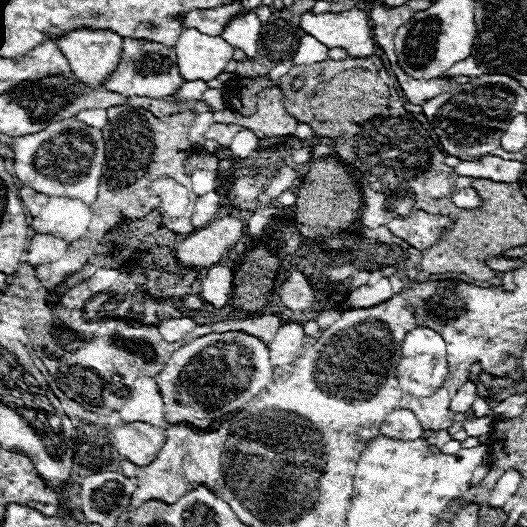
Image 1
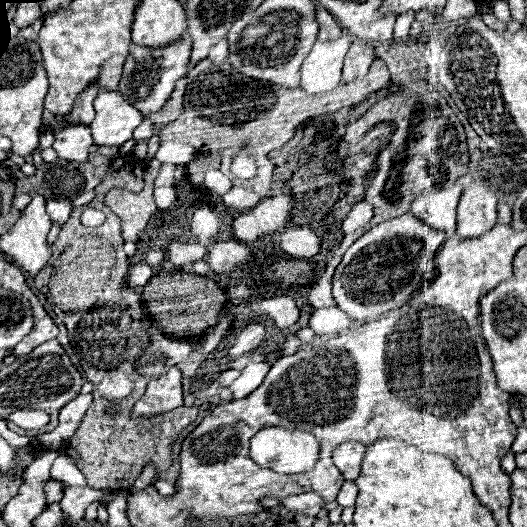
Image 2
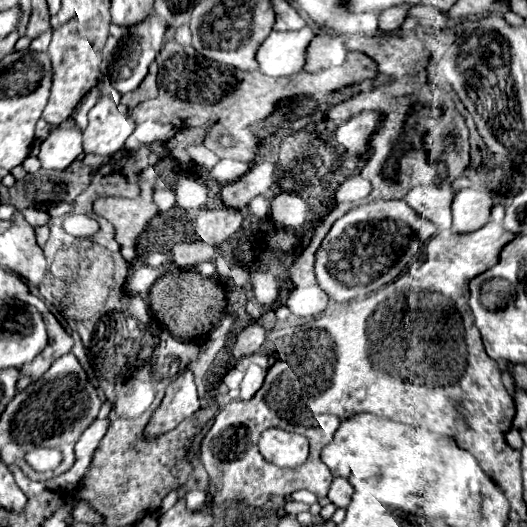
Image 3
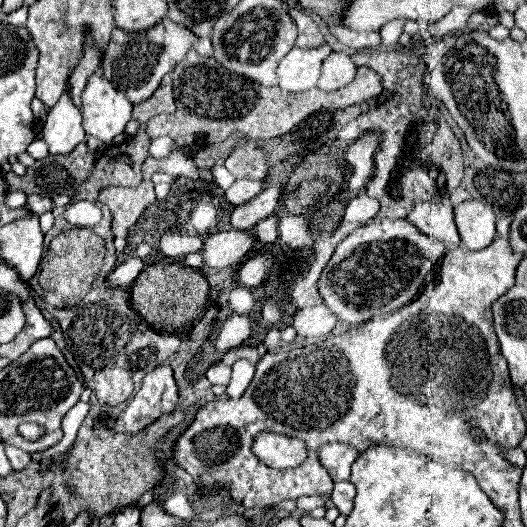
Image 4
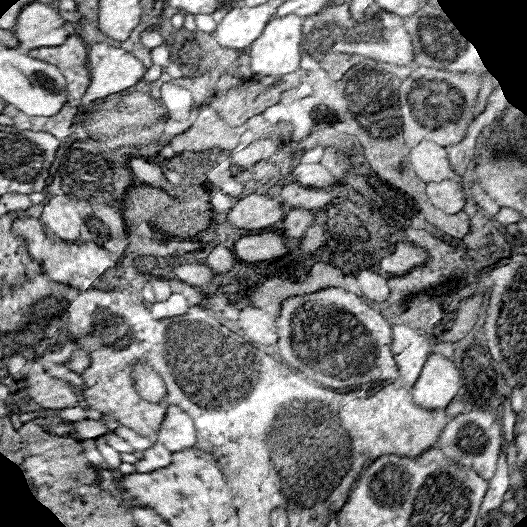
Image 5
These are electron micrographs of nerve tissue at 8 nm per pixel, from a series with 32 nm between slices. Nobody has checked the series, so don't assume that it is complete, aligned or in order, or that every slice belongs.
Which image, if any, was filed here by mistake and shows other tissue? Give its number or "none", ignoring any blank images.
none

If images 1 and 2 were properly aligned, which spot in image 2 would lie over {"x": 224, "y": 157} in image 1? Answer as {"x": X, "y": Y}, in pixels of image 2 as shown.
{"x": 186, "y": 188}

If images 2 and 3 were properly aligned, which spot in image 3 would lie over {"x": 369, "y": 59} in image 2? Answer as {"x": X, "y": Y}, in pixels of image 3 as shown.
{"x": 345, "y": 49}

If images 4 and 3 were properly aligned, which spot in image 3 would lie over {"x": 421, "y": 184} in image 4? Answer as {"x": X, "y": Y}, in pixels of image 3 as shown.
{"x": 420, "y": 168}

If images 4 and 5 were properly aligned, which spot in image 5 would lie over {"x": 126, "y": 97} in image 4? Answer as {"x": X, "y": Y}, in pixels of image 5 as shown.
{"x": 299, "y": 58}

